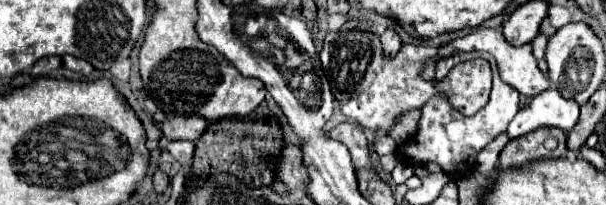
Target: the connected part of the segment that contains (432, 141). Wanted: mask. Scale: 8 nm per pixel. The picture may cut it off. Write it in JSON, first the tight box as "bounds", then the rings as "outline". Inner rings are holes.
{"bounds":[396,58,520,176],"outline":[[[494,58],[490,60],[490,66],[492,66],[492,74],[494,74],[494,86],[492,86],[492,94],[490,94],[488,104],[478,114],[464,116],[456,108],[450,106],[448,98],[444,98],[444,96],[430,98],[420,108],[422,116],[420,116],[420,122],[418,122],[418,132],[414,134],[412,140],[400,144],[398,150],[396,150],[400,160],[404,160],[406,164],[436,162],[450,176],[462,174],[462,172],[476,166],[476,154],[486,144],[490,144],[498,134],[504,134],[508,124],[512,122],[512,118],[518,112],[518,96],[520,94],[516,94],[516,90],[512,90],[512,86],[508,86],[506,82],[500,80]]]}

